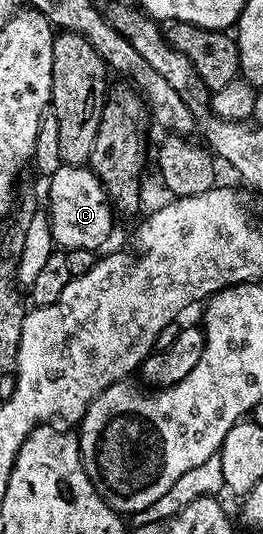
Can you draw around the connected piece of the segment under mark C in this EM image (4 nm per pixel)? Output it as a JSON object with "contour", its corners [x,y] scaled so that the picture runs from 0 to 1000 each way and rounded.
{"contour":[[[243,307],[217,315],[209,326],[190,328],[194,341],[194,440],[213,463],[243,470],[354,468],[407,453],[422,438],[422,401],[430,380],[407,367],[407,354],[392,348],[357,318],[331,311],[259,311]]]}

